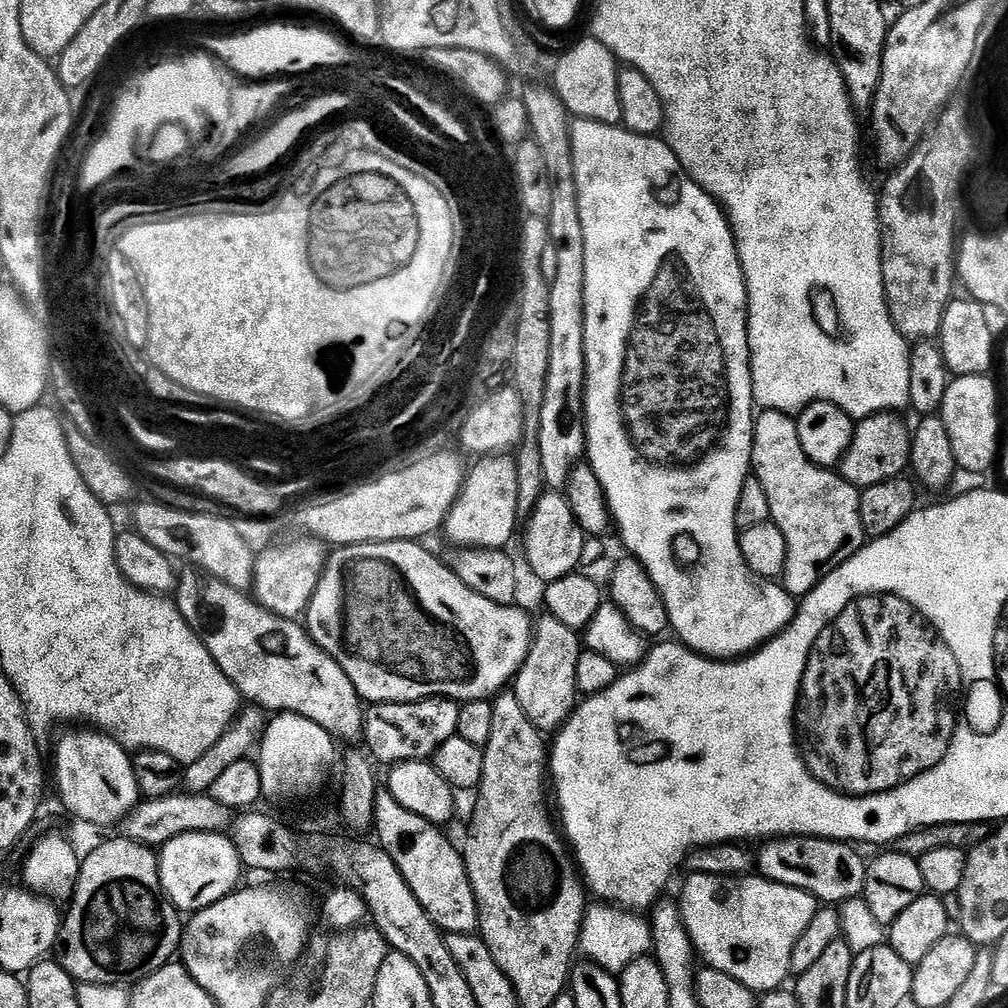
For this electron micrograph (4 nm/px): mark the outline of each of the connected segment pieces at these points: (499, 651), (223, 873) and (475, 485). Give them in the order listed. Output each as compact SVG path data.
M383 540L381 544L345 544L337 547L336 552L327 557L324 571L316 583L312 600L308 603L306 613L306 631L313 643L318 645L345 671L353 683L361 701L366 702L369 696L376 696L373 705L408 704L416 701L431 701L433 698L443 698L448 702L467 702L469 700L488 700L495 697L501 690L509 687L510 681L524 665L528 656L528 647L532 644L534 635L534 620L531 620L520 606L490 602L490 598L482 598L458 574L454 574L443 559L440 560L432 552L423 548L423 543L415 540Z
M187 832L181 836L175 836L170 843L159 849L158 859L160 861L160 881L164 887L164 894L168 901L175 906L176 911L181 914L195 914L204 908L214 906L214 902L237 891L238 885L241 883L239 880L242 865L239 852L233 841L227 835L219 832Z
M484 454L476 465L467 469L460 495L448 511L448 518L442 525L453 545L463 548L499 548L512 540L518 519L518 470L516 461L508 454Z

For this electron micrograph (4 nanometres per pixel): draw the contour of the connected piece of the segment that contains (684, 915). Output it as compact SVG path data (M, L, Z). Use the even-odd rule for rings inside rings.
M701 872L691 873L687 877L684 889L680 892L678 903L680 916L692 939L692 946L697 957L714 970L722 970L722 974L730 974L730 978L738 978L742 986L750 986L753 992L763 994L781 987L790 973L790 954L798 938L802 938L802 930L810 926L816 917L818 901L808 892L798 890L794 886L776 884L766 880L759 874L741 874L738 876L711 876Z

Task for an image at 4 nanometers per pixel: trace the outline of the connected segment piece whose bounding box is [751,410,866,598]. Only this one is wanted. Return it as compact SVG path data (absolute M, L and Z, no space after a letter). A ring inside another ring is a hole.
M764 410L755 417L752 426L751 471L766 490L766 502L770 502L770 520L782 530L786 538L786 566L782 587L794 598L803 598L817 588L842 562L853 559L864 547L866 537L860 517L860 492L843 476L827 468L820 468L802 450L798 442L795 419L786 412Z

